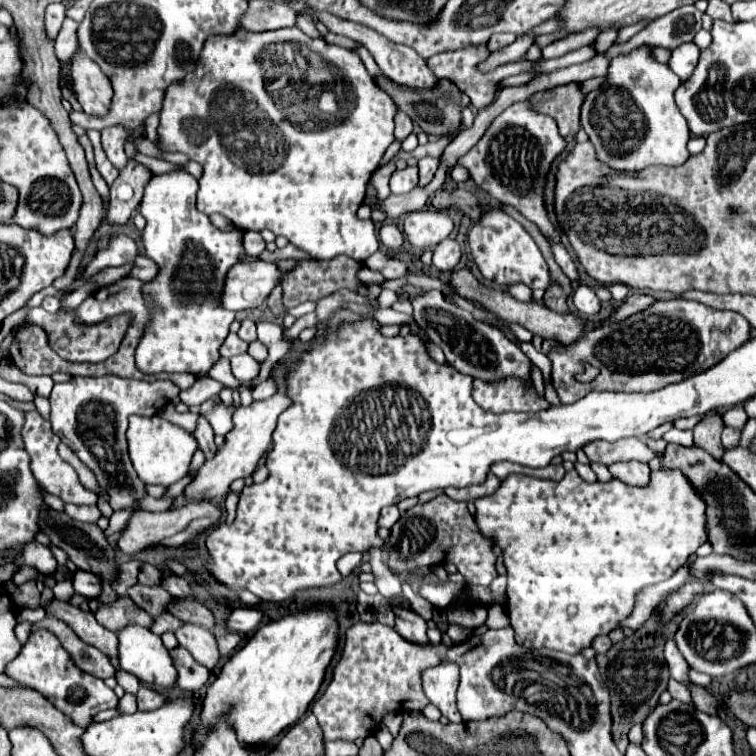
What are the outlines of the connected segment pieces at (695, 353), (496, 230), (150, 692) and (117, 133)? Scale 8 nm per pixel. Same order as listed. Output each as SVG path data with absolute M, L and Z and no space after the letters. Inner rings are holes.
M684 298L656 302L620 324L604 324L596 330L584 332L568 346L552 348L548 352L552 362L552 384L562 404L572 404L592 390L654 392L718 364L748 340L748 332L750 324L736 312L712 310L700 302ZM586 364L600 370L600 374L588 384L574 380L574 374L584 372Z
M498 206L484 208L480 222L476 222L472 230L468 232L468 246L472 252L472 260L478 266L480 274L486 280L496 282L498 286L512 286L518 282L526 284L532 290L534 288L546 290L552 286L548 264L542 252L538 250L536 242L532 240L532 236Z
M140 686L140 690L138 690L138 710L142 710L142 712L146 712L146 710L156 710L156 708L160 708L164 702L166 702L166 696L164 696L164 694L160 694L160 692L154 690L154 688Z
M112 126L102 130L102 146L108 156L108 160L116 168L124 168L128 162L128 156L124 152L124 144L128 138L128 130L122 130L122 126Z

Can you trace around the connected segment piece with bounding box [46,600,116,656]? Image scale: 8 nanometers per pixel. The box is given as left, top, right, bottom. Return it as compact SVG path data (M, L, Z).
M52 600L46 606L46 612L64 620L86 644L102 650L108 656L116 656L116 634L98 624L92 612L84 612L78 606L62 600Z

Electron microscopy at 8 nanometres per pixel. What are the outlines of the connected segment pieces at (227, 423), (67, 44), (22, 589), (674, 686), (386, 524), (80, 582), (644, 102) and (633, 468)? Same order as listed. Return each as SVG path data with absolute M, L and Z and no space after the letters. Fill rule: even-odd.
M210 398L200 406L200 414L210 422L214 434L218 436L226 436L234 428L232 412L234 406L224 406L220 398Z
M64 18L62 30L56 38L56 58L62 62L62 78L66 80L66 88L68 88L68 62L72 58L72 54L78 50L78 22L74 22L72 18Z
M32 578L28 582L24 582L22 586L18 586L18 590L12 594L16 604L24 604L24 606L40 606L40 592L38 592L38 578Z
M670 678L670 682L668 682L668 692L672 694L672 698L676 698L676 700L680 700L680 702L684 702L684 704L692 704L690 690L688 690L682 682L678 682L678 680L672 680L672 678Z
M388 506L382 510L380 514L380 526L382 528L392 528L400 518L400 512L398 512L398 506Z
M78 570L74 574L74 590L80 592L82 596L86 598L100 598L102 594L102 578L92 574L92 572L84 572L84 570Z
M648 46L612 58L604 90L590 92L582 106L582 128L594 144L598 160L618 172L640 172L646 166L684 164L690 156L686 150L690 130L674 102L678 86L680 78L676 78L668 66L656 62ZM606 130L610 132L608 138L618 140L618 148L608 146Z
M616 462L608 466L614 478L630 484L630 486L648 486L650 484L650 468L644 462Z

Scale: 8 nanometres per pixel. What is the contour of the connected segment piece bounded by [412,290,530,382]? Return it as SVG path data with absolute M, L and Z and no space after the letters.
M432 290L426 294L418 294L412 300L412 308L416 324L426 330L428 338L434 344L442 348L442 352L446 354L446 362L452 364L458 372L474 378L486 378L488 382L500 380L506 374L520 374L522 378L530 378L530 360L516 344L512 344L498 328L476 322L470 312L446 302L442 292Z

